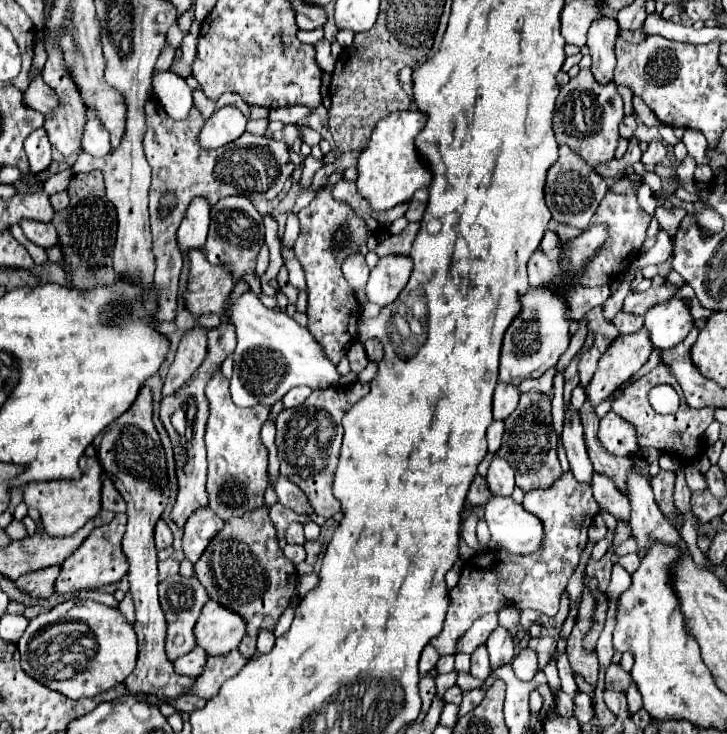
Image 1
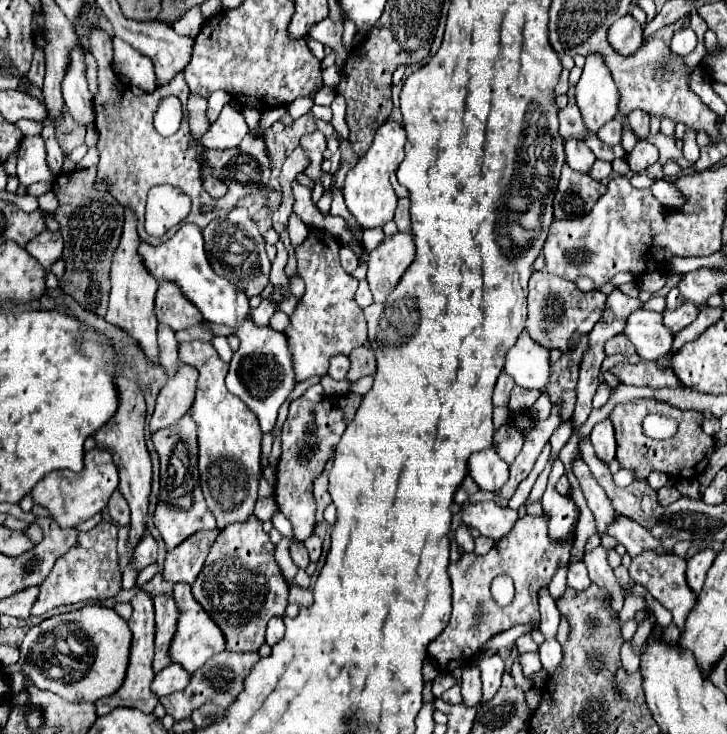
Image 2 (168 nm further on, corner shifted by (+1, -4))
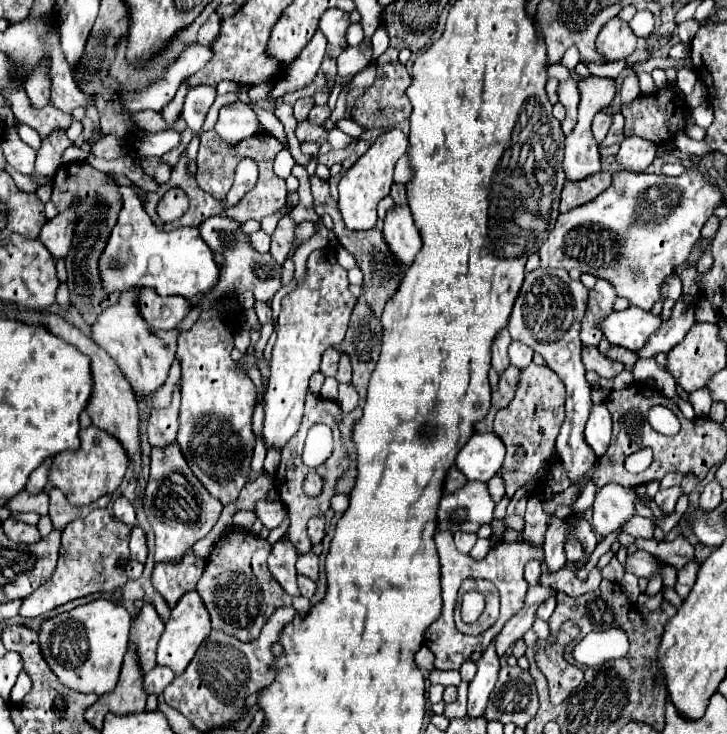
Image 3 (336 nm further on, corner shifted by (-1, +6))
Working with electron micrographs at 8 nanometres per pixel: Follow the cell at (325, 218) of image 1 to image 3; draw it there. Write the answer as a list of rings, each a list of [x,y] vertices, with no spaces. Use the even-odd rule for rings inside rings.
[[[327,246],[311,252],[307,258],[305,284],[283,298],[281,314],[277,318],[277,342],[273,346],[273,358],[269,364],[271,378],[265,394],[263,440],[267,448],[283,448],[285,442],[297,432],[303,416],[303,400],[309,388],[309,378],[319,370],[321,354],[329,346],[343,342],[355,304],[357,298],[349,290],[347,270],[337,262],[335,250]]]

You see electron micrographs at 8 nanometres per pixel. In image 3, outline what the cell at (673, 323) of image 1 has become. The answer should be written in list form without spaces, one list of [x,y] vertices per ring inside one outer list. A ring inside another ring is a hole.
[[[629,306],[627,310],[607,316],[601,322],[601,330],[611,344],[619,344],[637,352],[647,344],[649,336],[661,326],[661,322],[661,314],[655,316],[643,308]]]

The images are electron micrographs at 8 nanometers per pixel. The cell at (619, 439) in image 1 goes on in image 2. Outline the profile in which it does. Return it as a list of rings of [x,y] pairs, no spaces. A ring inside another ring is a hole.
[[[601,420],[599,424],[595,424],[595,428],[591,430],[591,436],[589,436],[593,448],[595,448],[595,454],[599,460],[603,462],[611,462],[615,458],[615,450],[617,450],[617,444],[615,444],[615,432],[613,432],[613,426],[611,426],[611,420]]]

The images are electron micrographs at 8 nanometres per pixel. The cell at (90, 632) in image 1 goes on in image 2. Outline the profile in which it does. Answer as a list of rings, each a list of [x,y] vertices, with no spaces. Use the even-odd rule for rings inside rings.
[[[93,604],[33,626],[19,648],[19,662],[9,670],[29,676],[37,688],[55,692],[67,702],[97,702],[123,684],[129,648],[131,630],[127,622],[113,608]]]

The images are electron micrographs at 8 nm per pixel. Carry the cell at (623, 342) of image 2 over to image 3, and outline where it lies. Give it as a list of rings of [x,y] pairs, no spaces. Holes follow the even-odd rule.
[[[605,338],[601,340],[599,350],[601,350],[605,356],[623,362],[627,370],[633,370],[635,362],[637,362],[637,354],[635,354],[635,352],[631,352],[631,350],[627,350],[627,348],[621,348],[621,346],[615,346],[615,344],[609,344],[609,340],[605,340]]]

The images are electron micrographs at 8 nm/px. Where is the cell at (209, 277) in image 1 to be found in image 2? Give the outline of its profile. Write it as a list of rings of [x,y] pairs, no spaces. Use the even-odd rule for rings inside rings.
[[[161,282],[155,296],[155,316],[157,322],[169,326],[173,332],[189,328],[203,320],[201,312],[181,294],[181,290],[171,282]]]

